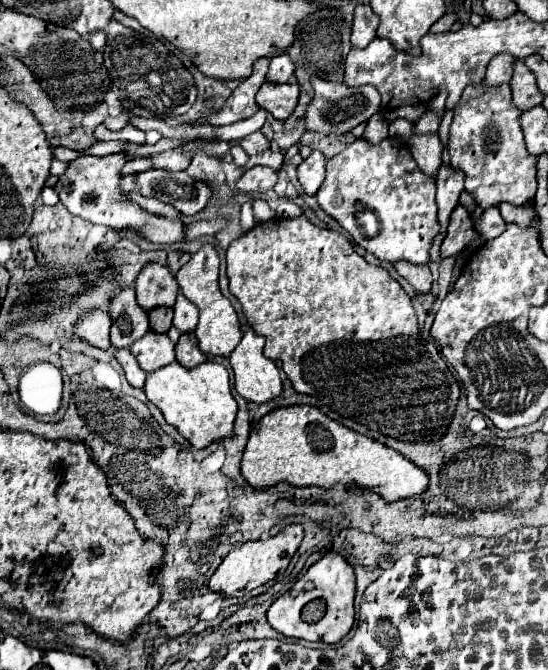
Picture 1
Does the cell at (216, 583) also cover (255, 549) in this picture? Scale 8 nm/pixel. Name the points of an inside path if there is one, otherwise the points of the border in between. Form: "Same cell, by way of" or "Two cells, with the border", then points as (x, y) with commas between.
Same cell, by way of (238, 570)

